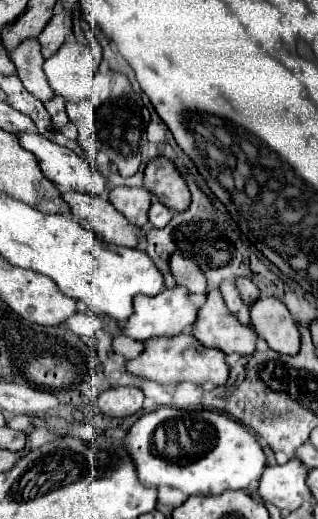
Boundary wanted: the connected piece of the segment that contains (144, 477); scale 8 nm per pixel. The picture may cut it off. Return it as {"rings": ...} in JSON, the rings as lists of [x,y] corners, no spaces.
{"rings":[[[158,407],[144,413],[128,431],[126,447],[144,485],[178,487],[184,495],[216,495],[224,489],[246,489],[266,469],[266,455],[252,431],[218,411],[180,411]]]}

